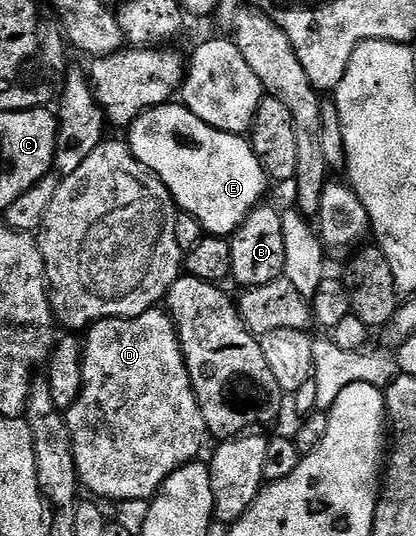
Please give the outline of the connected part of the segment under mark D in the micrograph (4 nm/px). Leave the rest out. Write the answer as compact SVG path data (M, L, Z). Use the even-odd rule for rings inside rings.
M153 307L145 314L117 320L96 320L85 332L83 346L83 389L73 407L65 412L69 434L73 442L73 458L79 471L79 482L95 496L104 496L107 500L147 500L154 492L158 493L163 483L179 468L200 459L199 451L203 448L203 439L208 439L209 433L205 426L205 418L199 409L195 390L191 386L189 370L183 357L183 347L179 345L179 329L175 321L166 311Z

